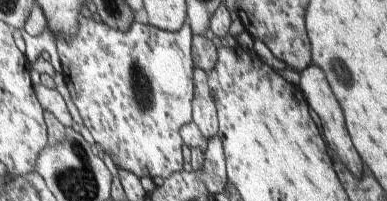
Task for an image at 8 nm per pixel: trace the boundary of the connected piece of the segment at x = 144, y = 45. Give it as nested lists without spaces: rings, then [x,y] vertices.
[[[90,16],[78,19],[78,33],[72,37],[53,35],[68,93],[76,105],[84,125],[94,138],[95,148],[117,160],[118,168],[126,169],[138,178],[146,176],[168,178],[182,171],[182,137],[180,127],[193,123],[193,103],[196,88],[193,71],[193,33],[188,21],[176,32],[163,31],[151,24],[133,22],[126,32],[96,23]]]

